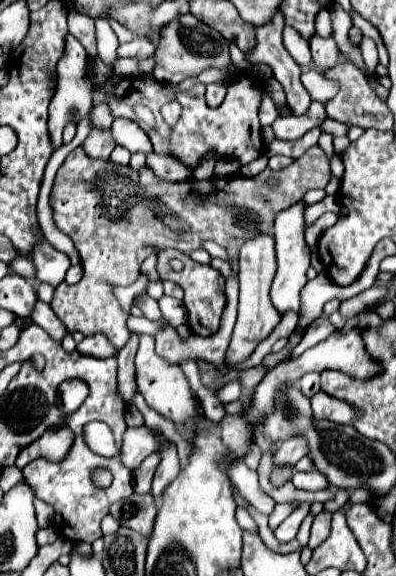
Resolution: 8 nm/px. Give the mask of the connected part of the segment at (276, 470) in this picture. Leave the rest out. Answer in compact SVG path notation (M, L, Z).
M272 463L270 483L272 483L274 487L280 487L280 485L284 485L286 481L290 481L290 479L292 479L292 473L294 473L294 467L290 467L290 465L276 465L276 463Z

